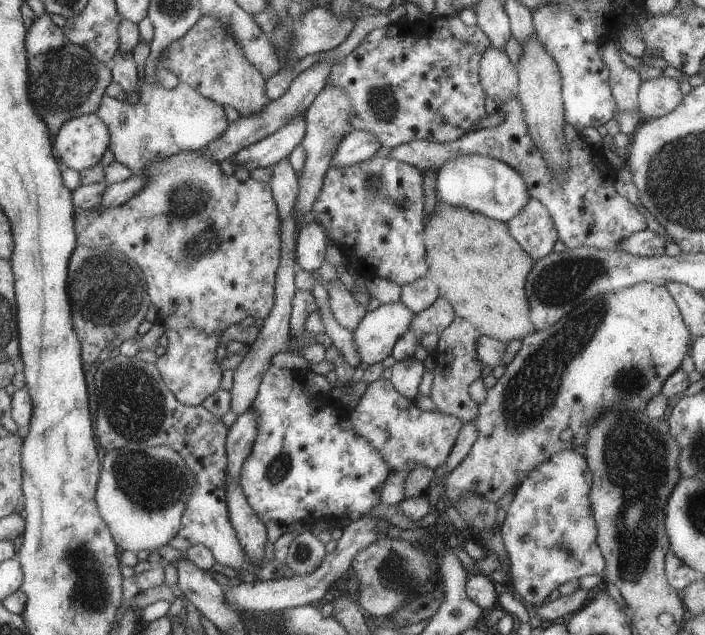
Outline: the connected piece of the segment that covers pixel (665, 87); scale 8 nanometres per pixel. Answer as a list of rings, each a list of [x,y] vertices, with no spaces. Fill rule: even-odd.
[[[671,77],[642,81],[639,88],[640,114],[646,119],[663,117],[677,108],[683,96],[678,81]]]

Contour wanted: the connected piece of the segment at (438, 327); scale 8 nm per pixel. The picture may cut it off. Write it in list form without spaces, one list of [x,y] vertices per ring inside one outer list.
[[[438,297],[431,307],[414,314],[410,327],[420,333],[438,334],[440,336],[457,317],[451,302]]]

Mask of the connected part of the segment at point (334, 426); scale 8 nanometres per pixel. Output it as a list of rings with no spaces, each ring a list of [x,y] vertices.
[[[270,365],[262,375],[251,406],[257,418],[258,434],[244,461],[239,485],[263,523],[274,521],[288,526],[314,512],[320,513],[320,518],[326,516],[338,522],[342,518],[358,520],[381,503],[381,492],[391,468],[367,438],[355,433],[349,417],[352,410],[331,399],[329,394],[313,395],[306,382],[304,373],[276,365]]]

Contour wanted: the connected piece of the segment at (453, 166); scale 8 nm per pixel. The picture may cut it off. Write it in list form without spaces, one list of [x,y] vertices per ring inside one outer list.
[[[460,155],[448,161],[437,172],[437,196],[440,201],[462,205],[484,214],[485,217],[507,223],[512,220],[531,199],[522,175],[509,164],[486,155]]]

